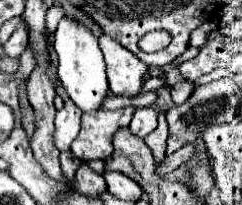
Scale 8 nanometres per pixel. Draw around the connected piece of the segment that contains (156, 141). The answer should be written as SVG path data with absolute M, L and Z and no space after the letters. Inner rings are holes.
M159 114L159 126L157 126L157 130L145 138L145 142L153 148L153 156L155 156L157 166L165 160L167 136L169 136L169 128L167 128L167 122L165 122L165 114Z

